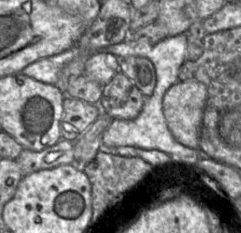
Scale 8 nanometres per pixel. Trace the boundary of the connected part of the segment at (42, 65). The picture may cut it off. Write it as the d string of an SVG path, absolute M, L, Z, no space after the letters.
M75 45L64 52L39 59L27 65L21 73L37 81L57 85L60 72L76 55L77 47Z

